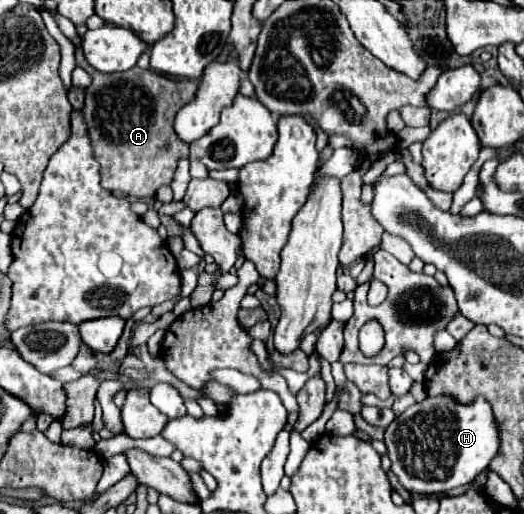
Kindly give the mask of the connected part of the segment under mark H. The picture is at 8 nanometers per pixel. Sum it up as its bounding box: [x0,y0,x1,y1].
[385,394,499,492]

